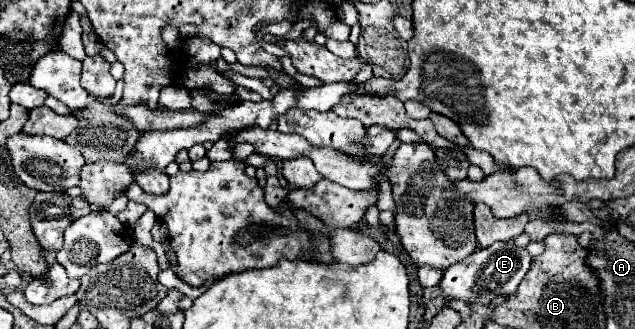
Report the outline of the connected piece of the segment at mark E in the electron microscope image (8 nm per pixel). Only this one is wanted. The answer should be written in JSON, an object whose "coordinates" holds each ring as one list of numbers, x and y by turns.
{"coordinates":[[512,240,508,242,498,242,492,244,488,248,478,248,472,256,468,256,466,260,450,266,442,280,440,280,440,290,442,290,442,298,446,302,452,300,462,300,466,304,476,302,476,304,492,304,492,300,500,294,510,294,514,292,520,282,524,280,528,268,530,268,530,254,524,248,518,248]]}

